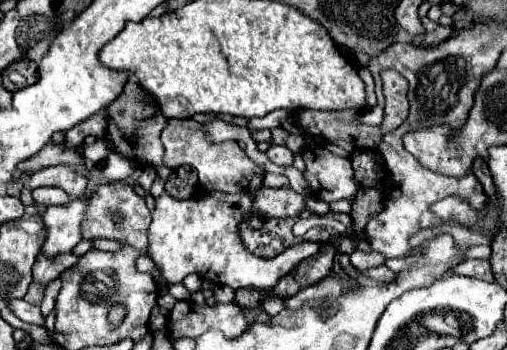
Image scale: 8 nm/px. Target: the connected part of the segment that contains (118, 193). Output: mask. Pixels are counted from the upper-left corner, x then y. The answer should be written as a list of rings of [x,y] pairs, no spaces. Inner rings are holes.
[[[108,183],[102,185],[92,197],[90,197],[90,215],[86,217],[86,231],[84,239],[94,239],[94,235],[102,235],[104,239],[114,239],[132,245],[142,255],[148,255],[148,225],[152,217],[146,207],[146,201],[126,183]],[[116,215],[122,215],[122,221],[114,221]]]

